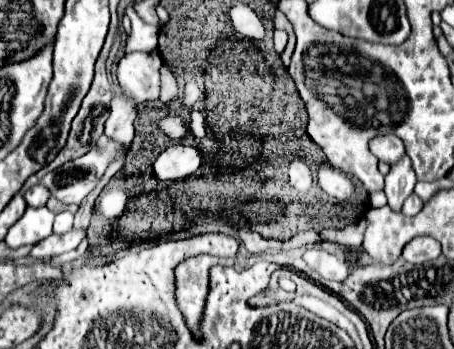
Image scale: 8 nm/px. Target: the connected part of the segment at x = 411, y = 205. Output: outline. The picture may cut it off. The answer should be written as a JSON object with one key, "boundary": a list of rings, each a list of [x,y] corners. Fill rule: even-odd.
{"boundary":[[[411,194],[407,200],[405,200],[405,204],[403,204],[403,214],[405,216],[415,216],[415,214],[419,214],[421,212],[421,208],[423,208],[423,200],[419,198],[419,196],[415,196],[415,194]]]}

